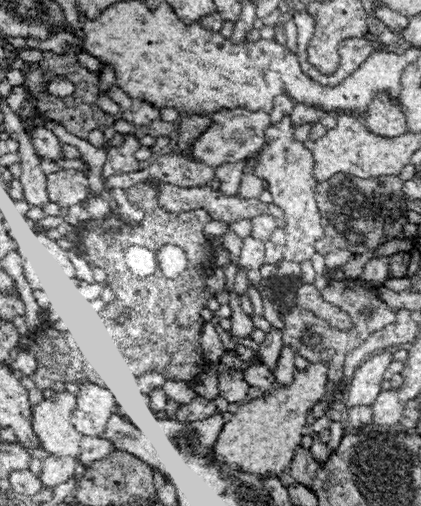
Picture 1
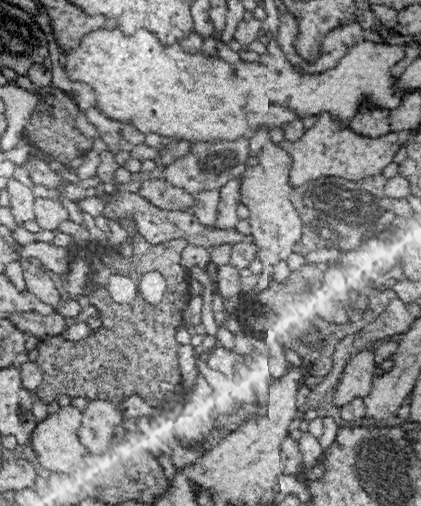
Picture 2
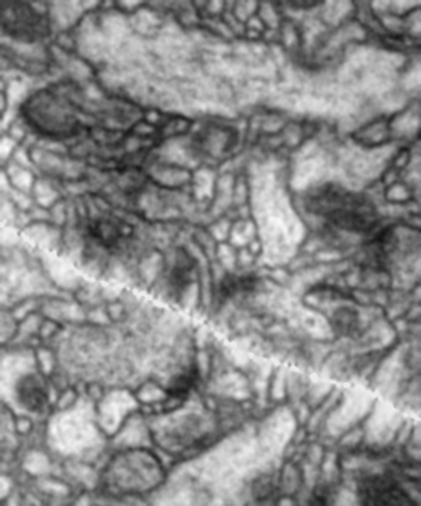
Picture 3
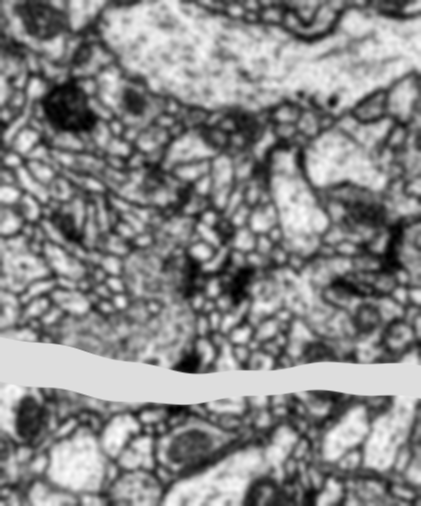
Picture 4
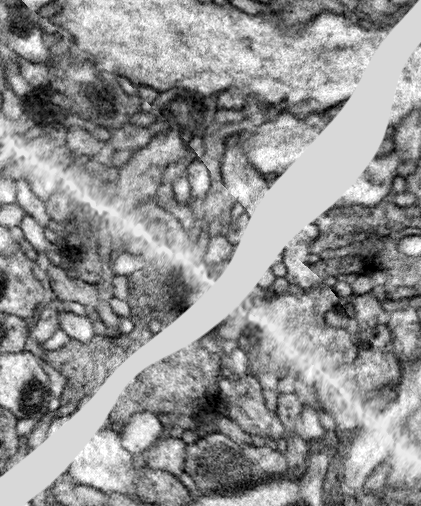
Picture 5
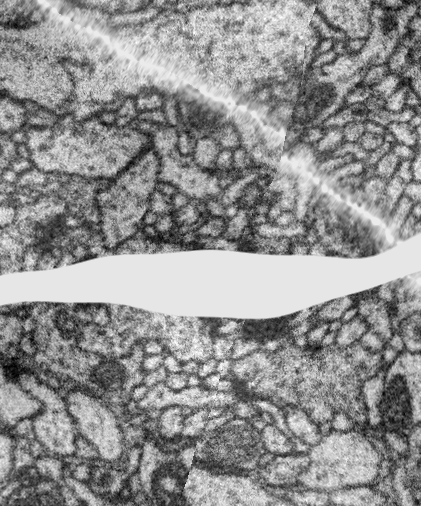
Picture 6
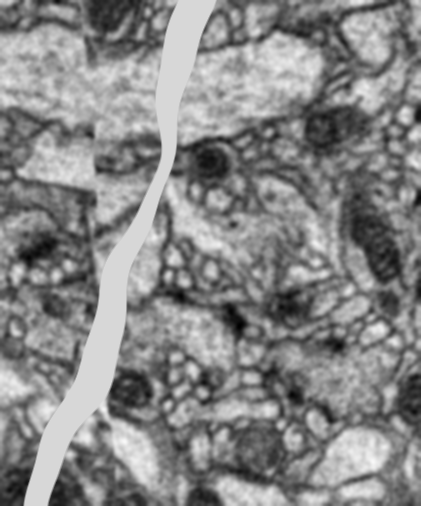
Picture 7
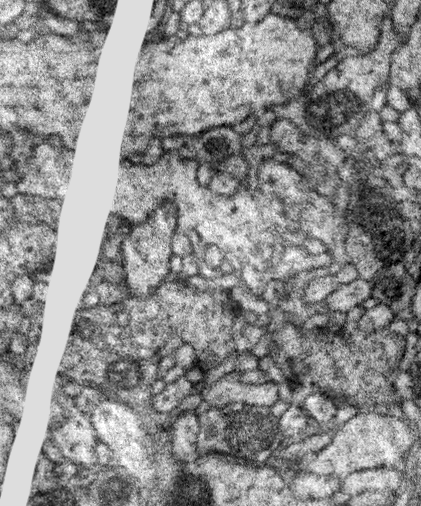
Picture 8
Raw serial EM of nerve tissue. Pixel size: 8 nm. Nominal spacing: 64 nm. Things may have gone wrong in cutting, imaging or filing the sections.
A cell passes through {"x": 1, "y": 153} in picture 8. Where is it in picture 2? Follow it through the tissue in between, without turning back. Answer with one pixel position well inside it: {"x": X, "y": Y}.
{"x": 409, "y": 117}

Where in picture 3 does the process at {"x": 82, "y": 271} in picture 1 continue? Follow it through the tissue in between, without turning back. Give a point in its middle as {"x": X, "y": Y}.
{"x": 91, "y": 298}

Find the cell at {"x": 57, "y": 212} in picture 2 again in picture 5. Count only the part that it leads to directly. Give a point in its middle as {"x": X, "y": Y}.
{"x": 58, "y": 208}

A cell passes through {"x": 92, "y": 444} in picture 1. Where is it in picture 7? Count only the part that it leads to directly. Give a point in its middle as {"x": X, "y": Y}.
{"x": 291, "y": 440}

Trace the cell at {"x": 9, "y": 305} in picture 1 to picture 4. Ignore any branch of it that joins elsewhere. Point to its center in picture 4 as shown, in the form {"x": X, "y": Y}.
{"x": 76, "y": 303}

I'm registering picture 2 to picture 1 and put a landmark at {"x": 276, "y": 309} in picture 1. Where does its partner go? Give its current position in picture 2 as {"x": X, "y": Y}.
{"x": 256, "y": 337}

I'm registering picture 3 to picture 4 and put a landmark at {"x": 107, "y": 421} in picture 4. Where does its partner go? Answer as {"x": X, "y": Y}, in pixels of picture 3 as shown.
{"x": 106, "y": 397}

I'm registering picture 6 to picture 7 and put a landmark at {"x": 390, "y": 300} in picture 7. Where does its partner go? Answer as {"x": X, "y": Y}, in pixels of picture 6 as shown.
{"x": 363, "y": 297}

